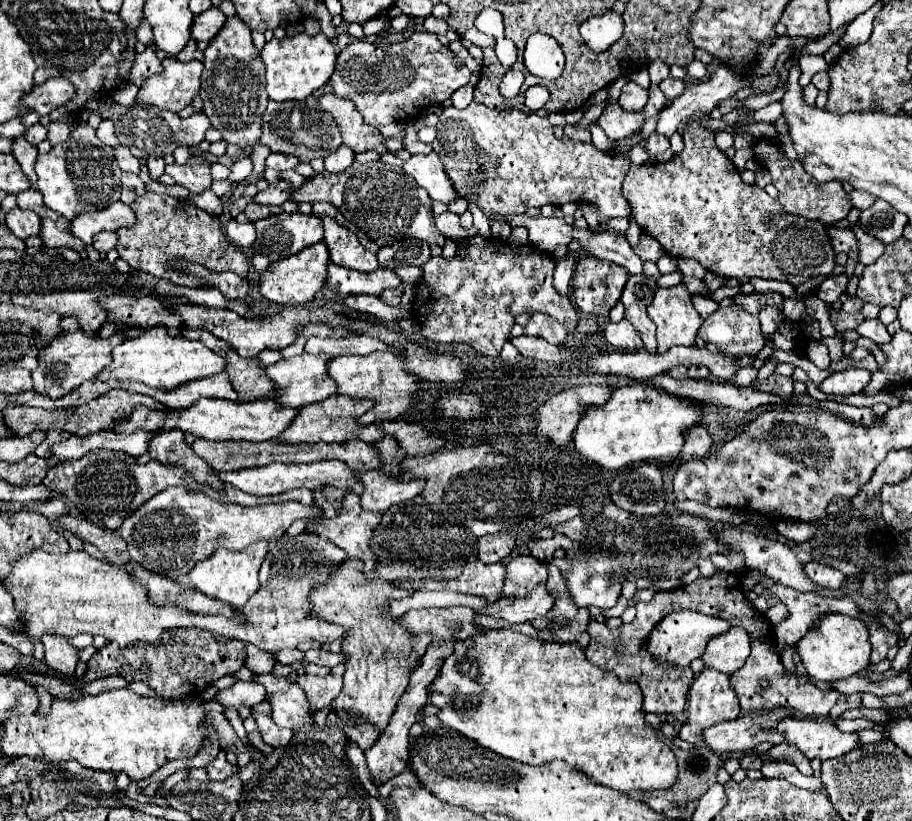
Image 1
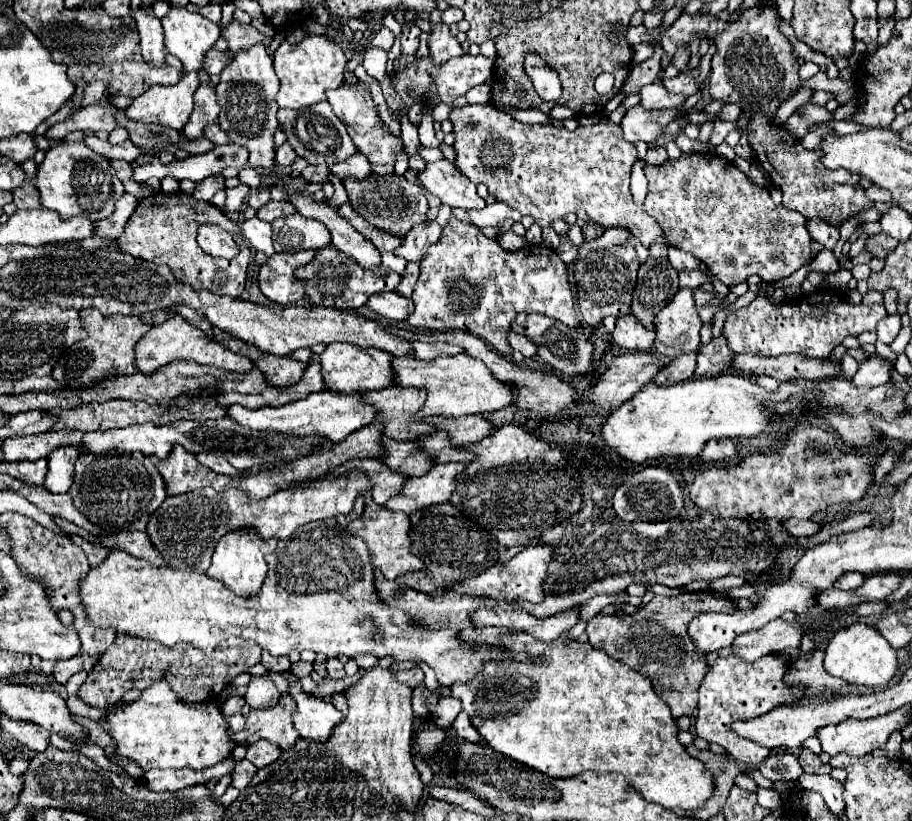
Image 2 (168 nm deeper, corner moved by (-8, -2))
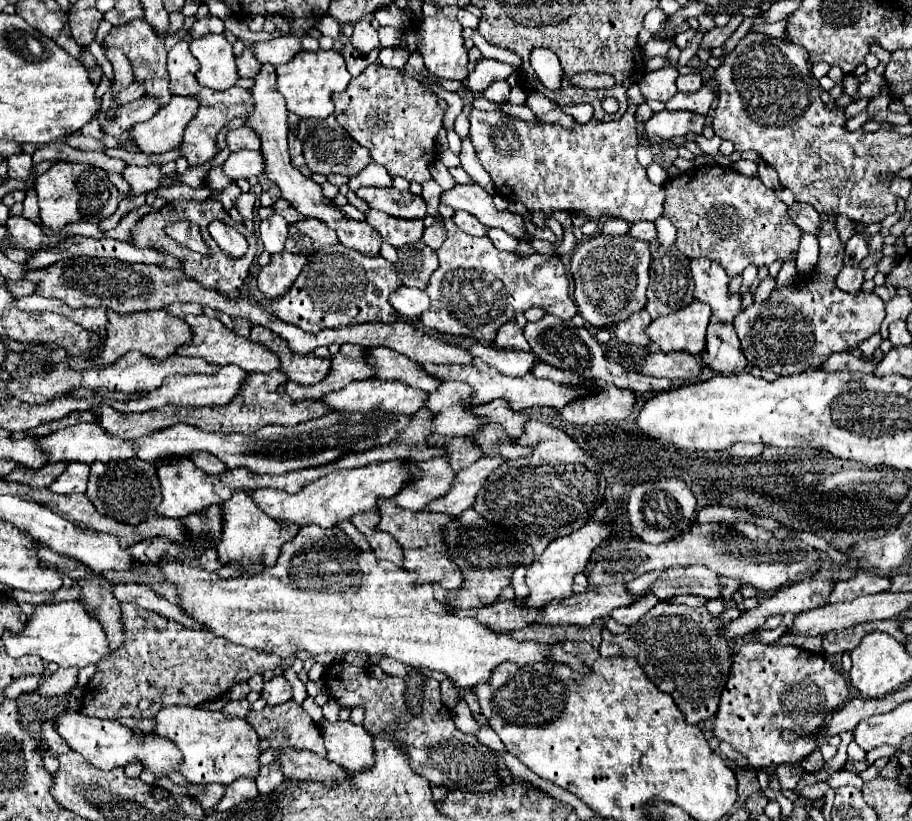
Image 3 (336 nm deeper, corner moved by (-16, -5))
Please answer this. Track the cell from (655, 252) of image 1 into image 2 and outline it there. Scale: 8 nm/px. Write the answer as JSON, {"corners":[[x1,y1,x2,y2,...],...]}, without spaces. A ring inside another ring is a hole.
{"corners":[[464,105,460,109,450,111,450,121,454,123,454,135,456,135,456,167,468,175,474,183,488,185,490,195,494,195,498,201,510,205,512,209,518,209,522,215,532,215,534,223,540,227,548,227,554,219,560,219,568,213,574,213,578,209,584,209,588,217,604,227,626,227,640,239,642,245,650,247,658,237,664,233,660,231,660,225,644,211,642,205,636,205,632,201,630,193,630,171,634,161,638,159,638,151,632,143,624,141,622,127,612,123,606,115,600,117,598,123,588,127,578,127,576,131,558,129,550,123,544,125,526,125,510,115,492,109,492,105]]}

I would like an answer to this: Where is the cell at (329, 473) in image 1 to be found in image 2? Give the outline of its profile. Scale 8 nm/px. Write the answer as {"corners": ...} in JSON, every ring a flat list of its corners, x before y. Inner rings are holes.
{"corners":[[360,459,360,461,348,461,348,465,334,469,332,473,324,477,338,477,338,473,346,473,352,469,364,469,372,481,372,497,378,505,386,505,388,499,396,497,404,483,408,481,408,475,390,469,380,459]]}

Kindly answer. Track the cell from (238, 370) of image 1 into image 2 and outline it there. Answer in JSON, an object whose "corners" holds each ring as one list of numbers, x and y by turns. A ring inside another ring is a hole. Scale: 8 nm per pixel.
{"corners":[[228,337,226,345,232,351,250,357,254,361,254,365,268,377,268,383,272,383,276,387,288,387,292,383,298,383,302,379,304,371,308,369,308,363,304,365,302,361,294,361,290,357,276,357,276,355,260,351,252,343,240,341,236,337]]}

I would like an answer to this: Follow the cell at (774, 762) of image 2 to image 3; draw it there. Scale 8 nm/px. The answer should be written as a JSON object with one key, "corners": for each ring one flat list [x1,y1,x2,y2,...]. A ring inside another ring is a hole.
{"corners":[[782,764,776,768,776,778,778,778,778,784,786,790,794,790,800,782,800,778,804,776,804,768,800,764]]}

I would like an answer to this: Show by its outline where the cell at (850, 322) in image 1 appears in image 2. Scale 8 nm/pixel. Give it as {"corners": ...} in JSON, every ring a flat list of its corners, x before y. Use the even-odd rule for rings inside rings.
{"corners":[[820,287,810,293,808,301,794,299,792,303,770,303,768,297,758,295,748,307,736,309,728,315,722,335,734,353,750,353,764,357,778,357,784,353,800,353,808,357,828,357,832,349,848,335,876,331,876,323,886,317,884,305,852,305,840,291]]}

